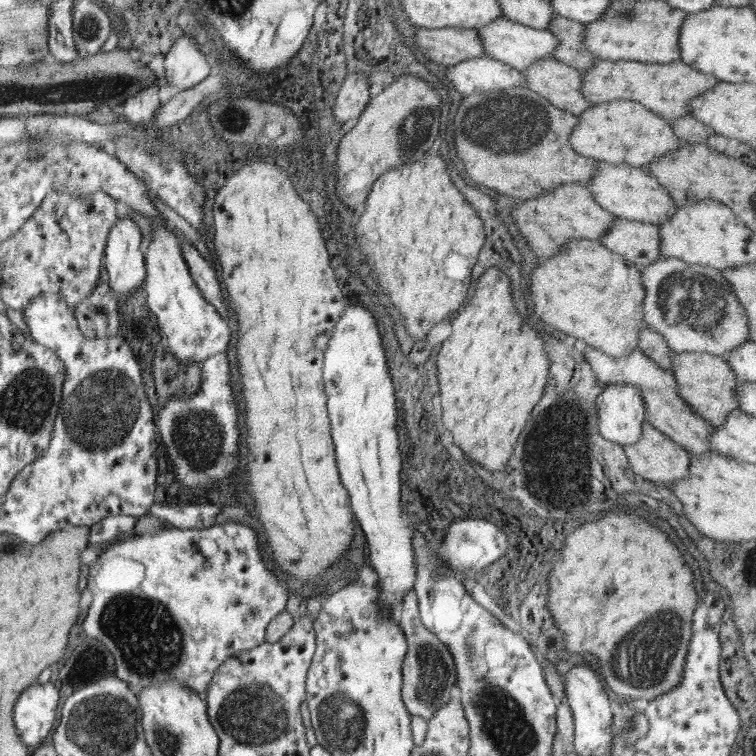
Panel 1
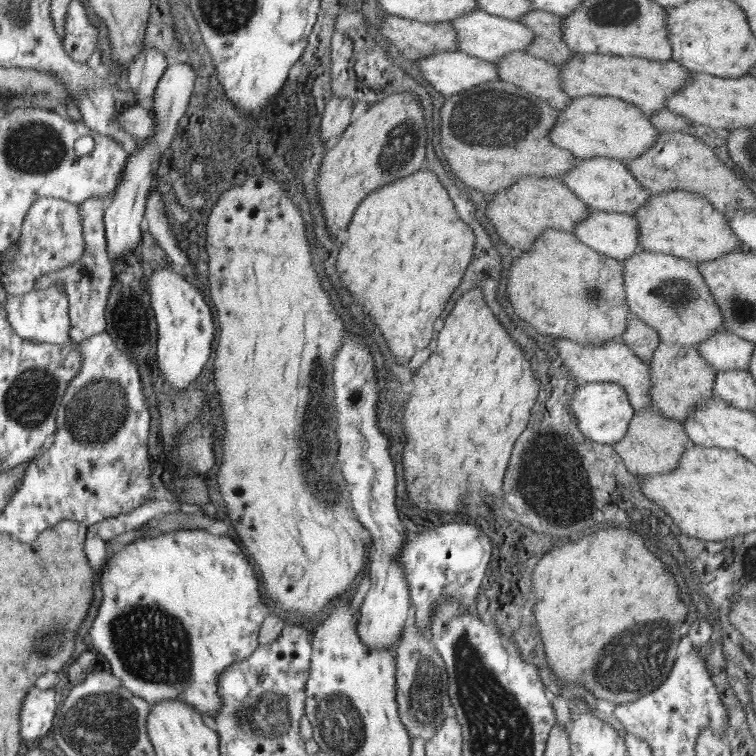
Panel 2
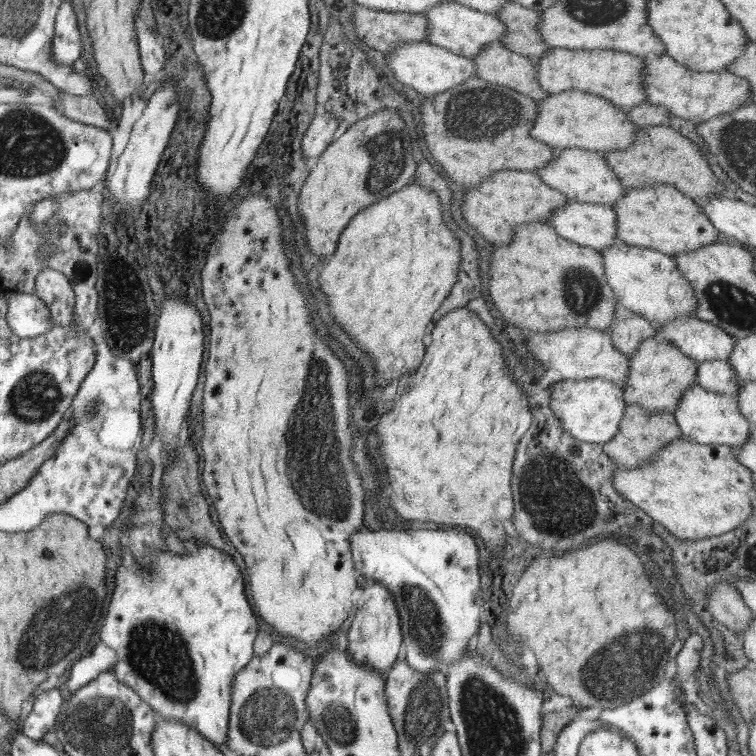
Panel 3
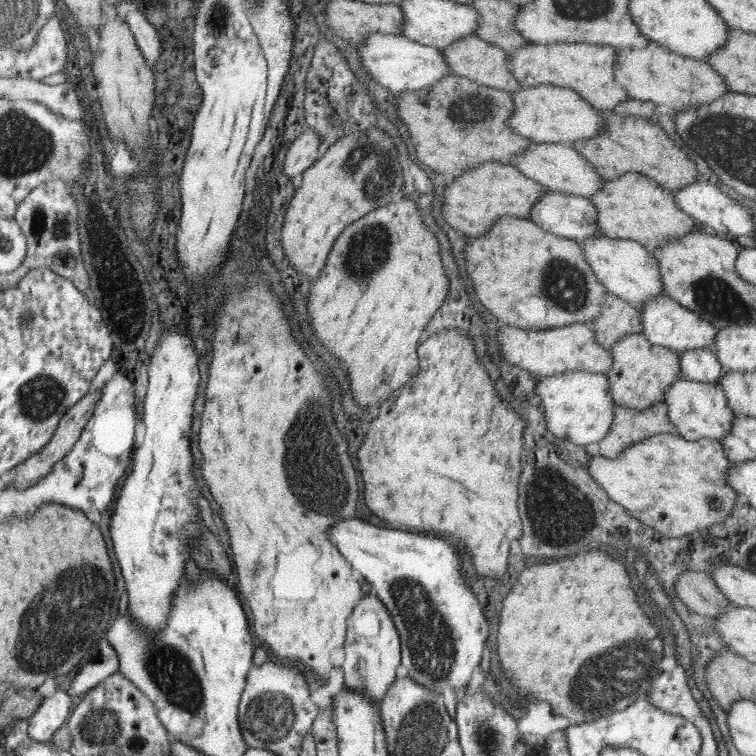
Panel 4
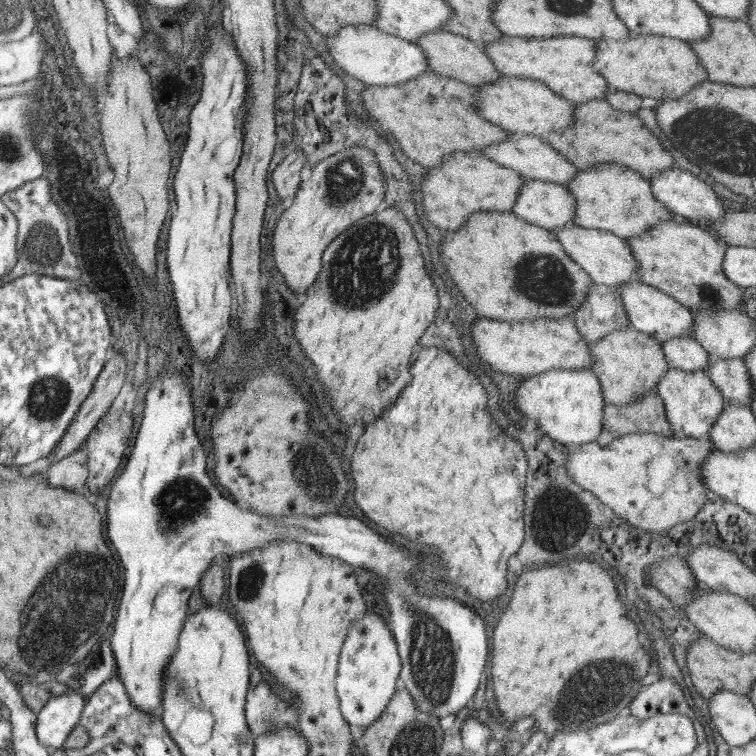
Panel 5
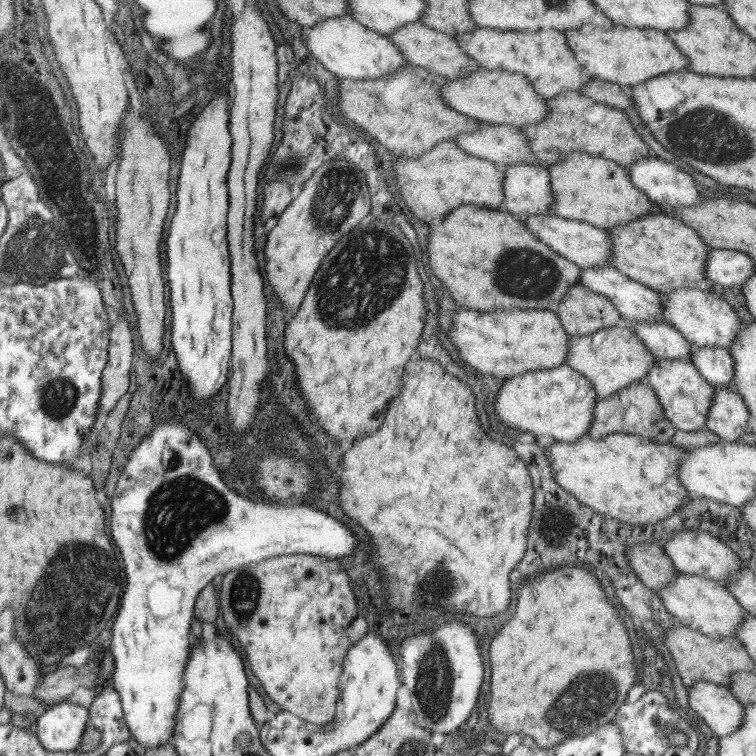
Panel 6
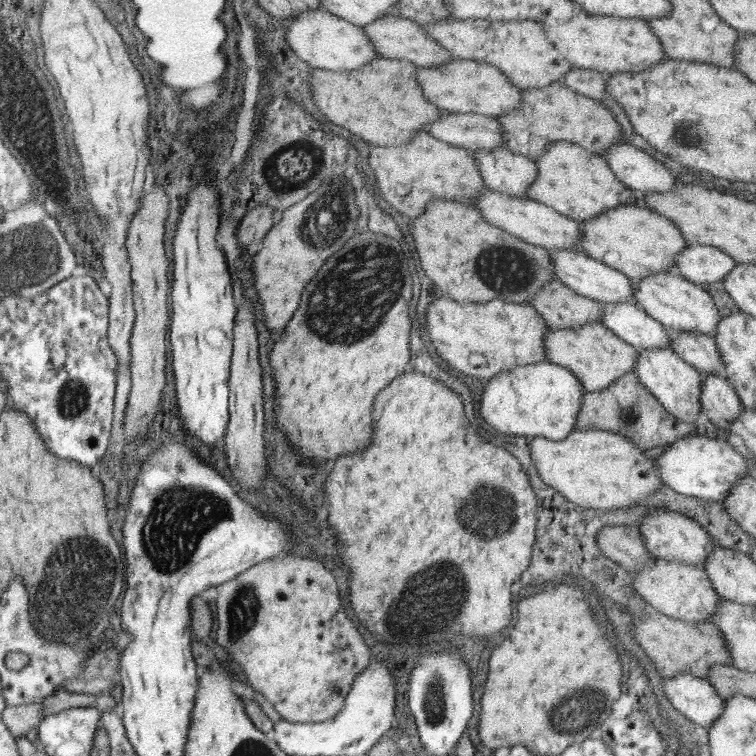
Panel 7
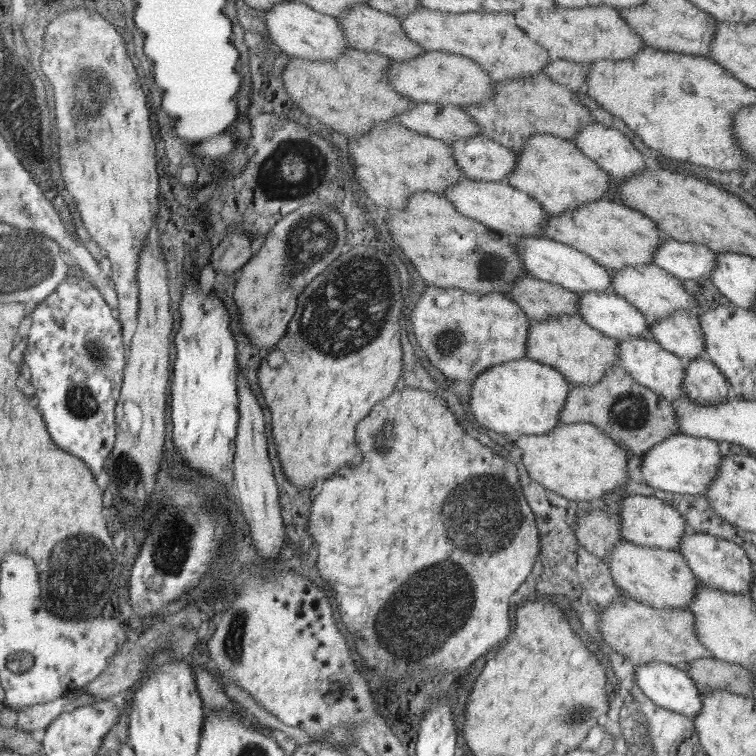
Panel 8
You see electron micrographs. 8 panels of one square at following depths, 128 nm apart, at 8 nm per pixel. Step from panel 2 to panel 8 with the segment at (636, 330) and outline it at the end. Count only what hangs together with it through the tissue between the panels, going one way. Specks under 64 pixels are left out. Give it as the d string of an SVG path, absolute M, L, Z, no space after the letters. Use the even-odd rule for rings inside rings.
M534 277L516 279L507 297L531 320L546 321L561 314L578 315L578 293Z

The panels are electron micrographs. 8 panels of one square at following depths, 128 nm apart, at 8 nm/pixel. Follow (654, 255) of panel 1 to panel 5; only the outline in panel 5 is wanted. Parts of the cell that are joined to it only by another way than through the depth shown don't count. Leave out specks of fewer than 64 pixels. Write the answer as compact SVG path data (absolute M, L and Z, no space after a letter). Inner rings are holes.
M528 179L520 189L512 212L526 222L551 232L575 221L577 198L572 191L555 182Z

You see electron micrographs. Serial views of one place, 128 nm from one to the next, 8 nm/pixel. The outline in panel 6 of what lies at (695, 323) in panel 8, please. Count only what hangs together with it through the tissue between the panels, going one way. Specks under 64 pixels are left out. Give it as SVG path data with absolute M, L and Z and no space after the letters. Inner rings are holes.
M719 346L694 347L689 360L715 388L720 386L732 387L735 362L729 349Z

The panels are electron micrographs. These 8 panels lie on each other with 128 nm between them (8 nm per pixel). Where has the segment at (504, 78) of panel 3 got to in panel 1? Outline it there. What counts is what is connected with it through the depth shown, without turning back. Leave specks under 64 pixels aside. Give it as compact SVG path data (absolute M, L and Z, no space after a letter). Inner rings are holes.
M540 59L525 70L527 88L543 94L554 106L569 113L582 114L594 104L582 92L583 71L576 70L555 59Z

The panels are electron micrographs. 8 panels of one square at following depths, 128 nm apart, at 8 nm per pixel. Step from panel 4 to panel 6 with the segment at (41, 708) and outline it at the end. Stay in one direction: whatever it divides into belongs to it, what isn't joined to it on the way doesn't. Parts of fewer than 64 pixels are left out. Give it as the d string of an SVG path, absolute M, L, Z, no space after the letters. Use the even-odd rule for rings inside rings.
M62 700L40 713L34 734L50 754L76 752L86 722L88 710L84 706Z

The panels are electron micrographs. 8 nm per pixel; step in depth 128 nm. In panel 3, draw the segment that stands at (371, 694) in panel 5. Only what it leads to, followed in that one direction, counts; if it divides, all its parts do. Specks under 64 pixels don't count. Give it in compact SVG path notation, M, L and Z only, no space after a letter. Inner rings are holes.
M366 582L356 601L356 612L352 616L348 632L349 645L347 649L353 661L368 665L382 675L396 662L396 656L402 646L402 623L400 622L399 607L396 598L381 582Z

